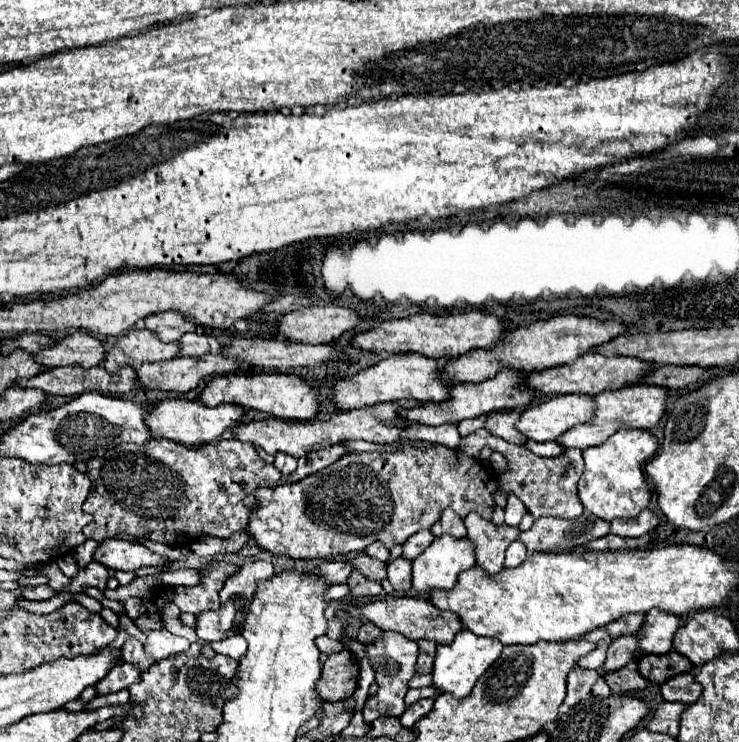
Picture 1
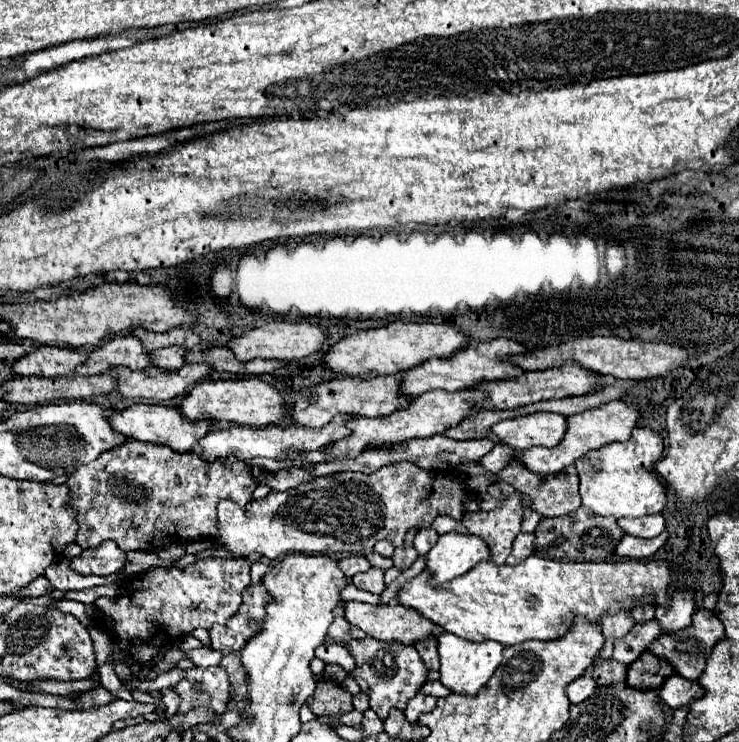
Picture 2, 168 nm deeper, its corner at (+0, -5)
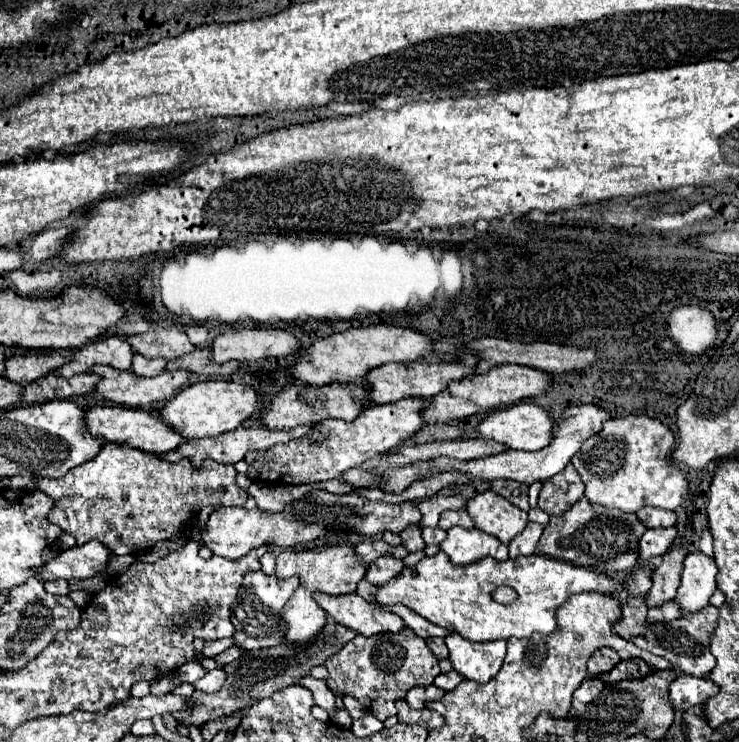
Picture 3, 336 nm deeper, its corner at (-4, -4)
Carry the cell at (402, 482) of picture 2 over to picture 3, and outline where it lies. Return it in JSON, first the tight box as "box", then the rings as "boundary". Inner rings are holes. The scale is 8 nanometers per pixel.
{"box":[203,490,421,560],"boundary":[[[311,490],[305,498],[293,500],[285,504],[285,508],[277,514],[263,512],[259,508],[247,510],[247,508],[219,508],[209,516],[207,528],[203,530],[205,546],[223,558],[239,560],[247,552],[265,546],[265,544],[277,544],[277,546],[299,546],[307,542],[315,542],[321,538],[327,538],[331,532],[337,534],[355,534],[373,538],[383,532],[401,534],[407,526],[413,526],[421,520],[421,512],[417,508],[417,502],[409,500],[403,504],[387,504],[387,502],[373,502],[357,492],[349,494],[331,494],[327,490]]]}

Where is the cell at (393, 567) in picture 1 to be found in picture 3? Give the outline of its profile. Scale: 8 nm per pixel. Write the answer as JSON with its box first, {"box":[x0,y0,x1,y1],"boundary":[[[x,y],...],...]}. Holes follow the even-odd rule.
{"box":[401,524,425,552],"boundary":[[[417,524],[415,526],[407,526],[401,532],[401,540],[403,540],[403,546],[407,548],[407,552],[417,552],[417,550],[425,548],[425,542],[421,538],[421,528]]]}

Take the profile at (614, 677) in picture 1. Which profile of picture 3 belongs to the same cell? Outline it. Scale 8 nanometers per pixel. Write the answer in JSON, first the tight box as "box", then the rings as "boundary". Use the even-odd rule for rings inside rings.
{"box":[587,648,621,676],"boundary":[[[599,648],[587,662],[587,670],[589,670],[589,676],[599,676],[599,674],[605,674],[609,670],[613,670],[617,664],[621,662],[619,654],[613,650],[613,648]]]}

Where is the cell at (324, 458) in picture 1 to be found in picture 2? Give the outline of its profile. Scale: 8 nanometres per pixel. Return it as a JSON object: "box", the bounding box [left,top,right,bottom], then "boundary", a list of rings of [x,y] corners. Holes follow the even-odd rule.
{"box":[311,435,495,477],"boundary":[[[433,435],[429,439],[411,439],[407,443],[399,443],[399,445],[391,445],[391,447],[367,449],[355,459],[339,459],[339,461],[329,461],[329,463],[317,463],[311,469],[311,473],[317,475],[317,477],[333,475],[333,473],[341,473],[341,471],[361,471],[361,473],[371,475],[377,469],[381,469],[383,465],[391,465],[391,463],[399,463],[399,461],[411,461],[425,471],[441,471],[445,467],[457,467],[463,461],[479,461],[493,447],[495,447],[495,441],[487,439],[487,437],[485,439],[473,439],[473,441],[453,441],[453,439],[447,439],[445,435]]]}

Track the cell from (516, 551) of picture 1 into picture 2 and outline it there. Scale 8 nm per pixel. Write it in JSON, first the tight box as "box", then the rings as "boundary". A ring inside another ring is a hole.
{"box":[507,533,535,565],"boundary":[[[519,533],[513,541],[513,551],[507,557],[507,565],[517,565],[519,561],[527,559],[535,551],[535,535],[533,533]]]}

